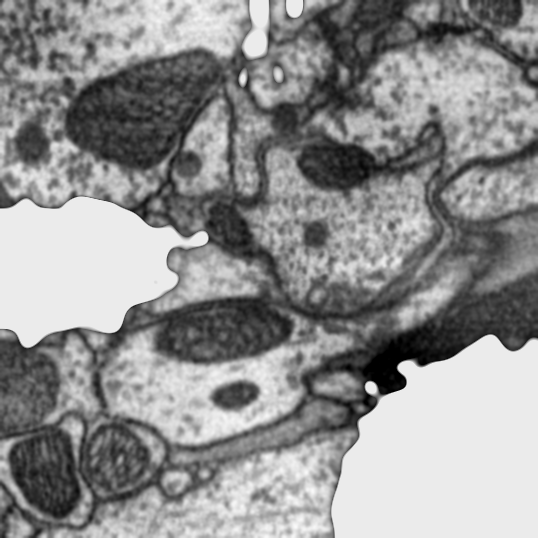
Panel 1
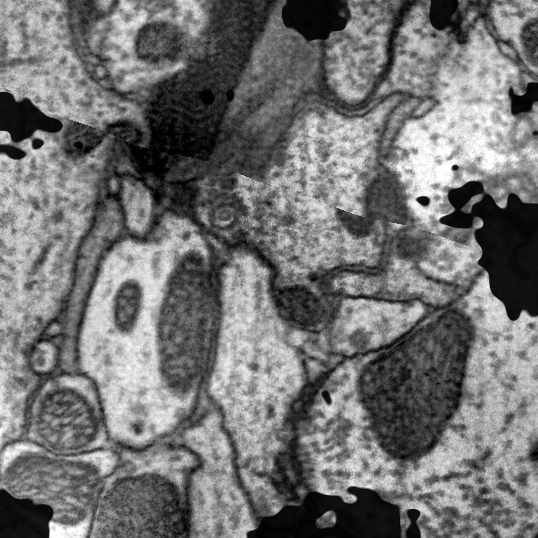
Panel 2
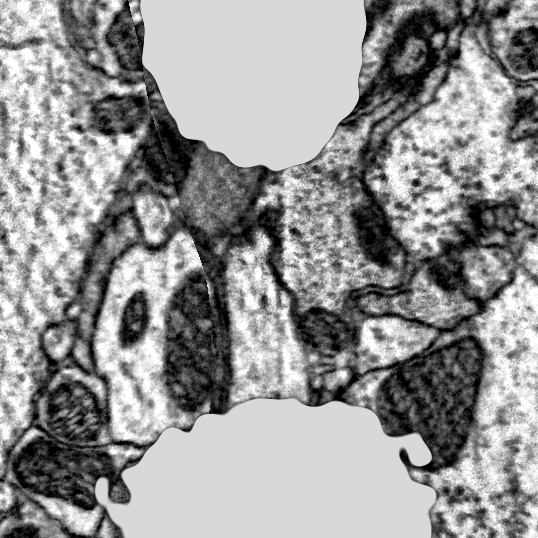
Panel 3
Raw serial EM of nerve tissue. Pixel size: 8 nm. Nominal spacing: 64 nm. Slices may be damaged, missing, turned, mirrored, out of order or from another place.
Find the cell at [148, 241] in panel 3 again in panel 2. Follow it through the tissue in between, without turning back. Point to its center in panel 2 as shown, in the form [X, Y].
[137, 204]

